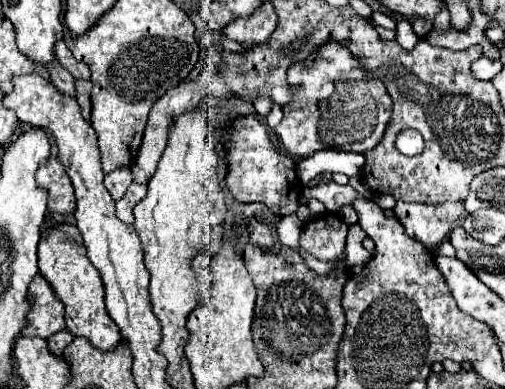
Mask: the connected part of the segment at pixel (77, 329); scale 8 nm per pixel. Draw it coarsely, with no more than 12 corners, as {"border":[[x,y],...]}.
{"border":[[43,227],[39,271],[73,335],[113,349],[119,327],[79,229]]}

